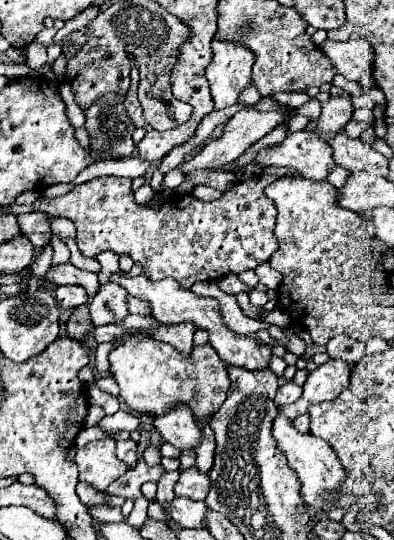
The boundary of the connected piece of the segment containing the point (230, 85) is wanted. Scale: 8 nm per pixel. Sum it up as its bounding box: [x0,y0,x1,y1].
[207,40,253,110]

